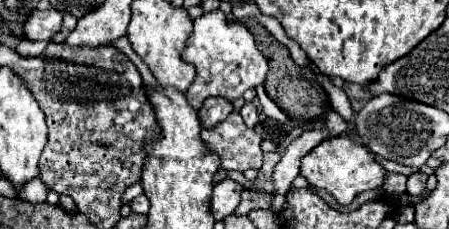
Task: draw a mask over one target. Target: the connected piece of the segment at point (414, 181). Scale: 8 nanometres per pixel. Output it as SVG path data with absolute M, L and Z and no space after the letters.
M423 172L411 174L407 180L407 192L411 196L419 196L425 190L425 182L427 182L427 174L423 174Z

